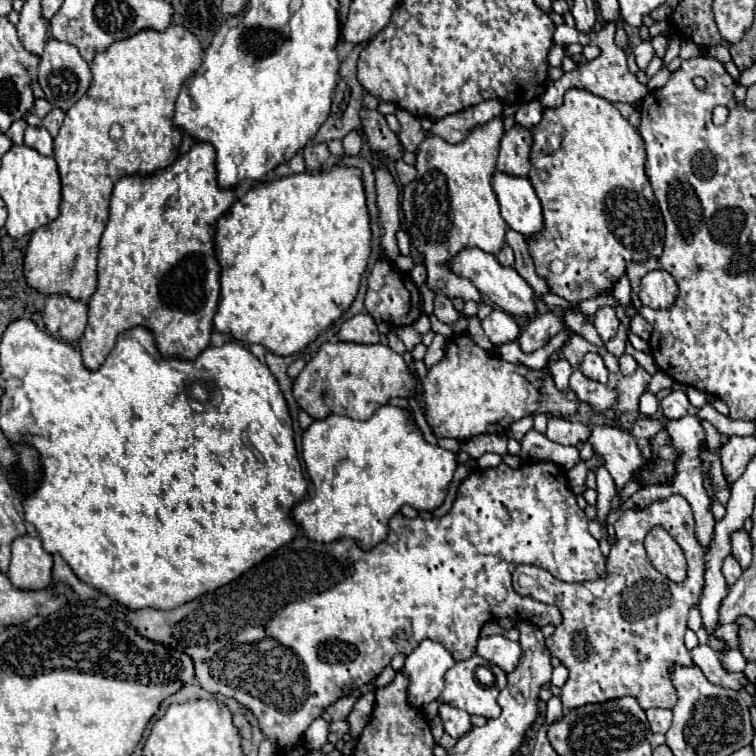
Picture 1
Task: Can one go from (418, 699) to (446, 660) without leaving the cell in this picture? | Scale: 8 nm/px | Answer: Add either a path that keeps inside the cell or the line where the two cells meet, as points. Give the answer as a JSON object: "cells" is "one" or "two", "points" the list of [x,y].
{"cells":"one","points":[[420,694]]}

